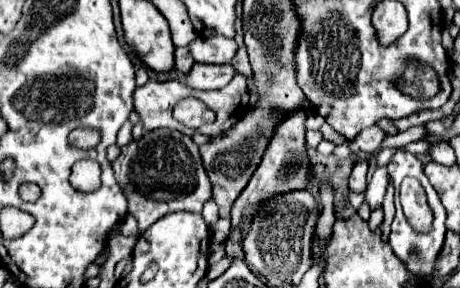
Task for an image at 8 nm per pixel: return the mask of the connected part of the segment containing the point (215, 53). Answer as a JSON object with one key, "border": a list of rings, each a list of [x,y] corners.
{"border":[[[197,37],[189,43],[189,51],[197,63],[229,63],[237,51],[237,43],[229,37]]]}

